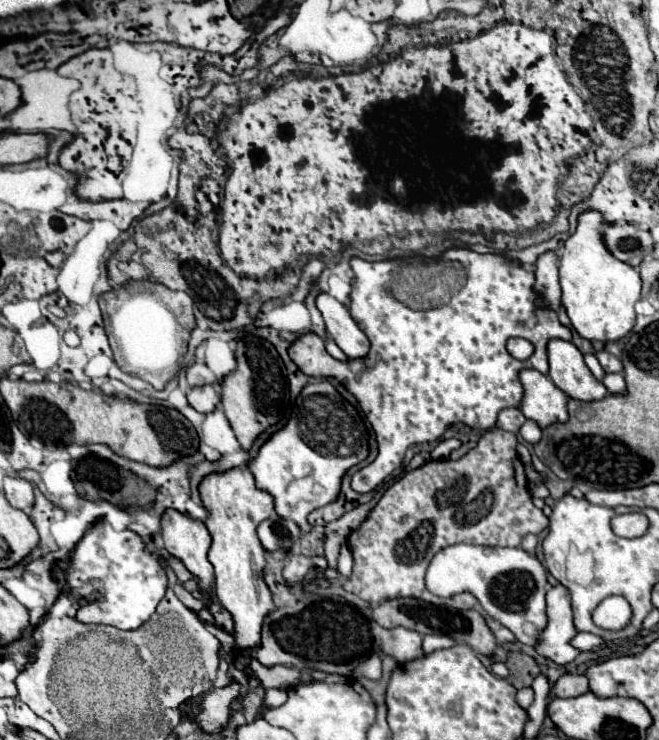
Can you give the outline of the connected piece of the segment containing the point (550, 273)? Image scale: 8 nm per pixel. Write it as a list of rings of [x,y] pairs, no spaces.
[[[555,251],[543,253],[535,263],[535,291],[543,295],[543,303],[551,309],[559,309],[561,301],[561,287],[559,287],[559,273],[557,273],[559,255]]]

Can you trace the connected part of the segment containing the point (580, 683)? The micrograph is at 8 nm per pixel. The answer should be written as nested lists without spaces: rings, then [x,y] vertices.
[[[565,673],[553,685],[551,695],[553,697],[577,697],[577,695],[583,695],[587,691],[589,691],[589,685],[587,685],[587,677],[585,675]]]

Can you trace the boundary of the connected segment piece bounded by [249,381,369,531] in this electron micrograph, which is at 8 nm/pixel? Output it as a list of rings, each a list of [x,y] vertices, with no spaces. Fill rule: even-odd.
[[[329,381],[307,385],[301,397],[303,409],[299,423],[295,423],[293,429],[287,423],[273,433],[249,463],[249,471],[255,477],[257,489],[267,491],[275,499],[275,511],[307,531],[307,515],[331,503],[339,495],[345,471],[369,455],[369,429],[359,411],[349,405]]]

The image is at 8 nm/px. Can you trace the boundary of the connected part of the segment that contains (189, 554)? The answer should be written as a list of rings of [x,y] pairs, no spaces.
[[[167,509],[161,515],[161,535],[167,553],[181,559],[199,577],[199,585],[209,591],[213,585],[213,565],[207,559],[211,535],[205,523],[181,511]]]

